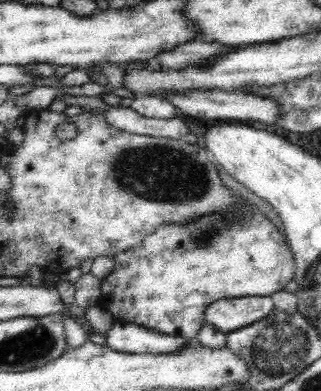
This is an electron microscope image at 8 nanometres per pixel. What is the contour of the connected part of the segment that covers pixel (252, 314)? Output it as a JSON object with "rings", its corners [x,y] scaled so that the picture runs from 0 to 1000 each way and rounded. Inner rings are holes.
{"rings":[[[847,760],[685,765],[639,793],[639,829],[710,854],[813,821],[857,793]]]}

